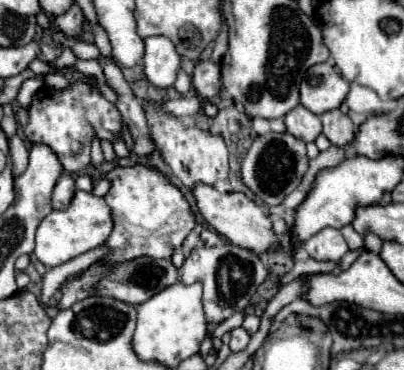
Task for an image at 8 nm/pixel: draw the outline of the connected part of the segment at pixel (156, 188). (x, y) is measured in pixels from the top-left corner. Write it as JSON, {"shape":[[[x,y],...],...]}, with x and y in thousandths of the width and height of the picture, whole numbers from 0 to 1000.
{"shape":[[[339,441],[339,446],[290,446],[270,468],[255,473],[275,495],[265,527],[255,532],[280,581],[280,624],[260,651],[265,689],[230,711],[220,727],[200,732],[191,749],[166,754],[151,770],[151,814],[146,835],[171,835],[191,814],[240,797],[240,776],[285,716],[309,711],[334,695],[374,695],[374,700],[423,700],[428,673],[443,668],[438,651],[458,651],[458,641],[483,614],[483,581],[438,500],[428,500],[403,462],[389,451]]]}

